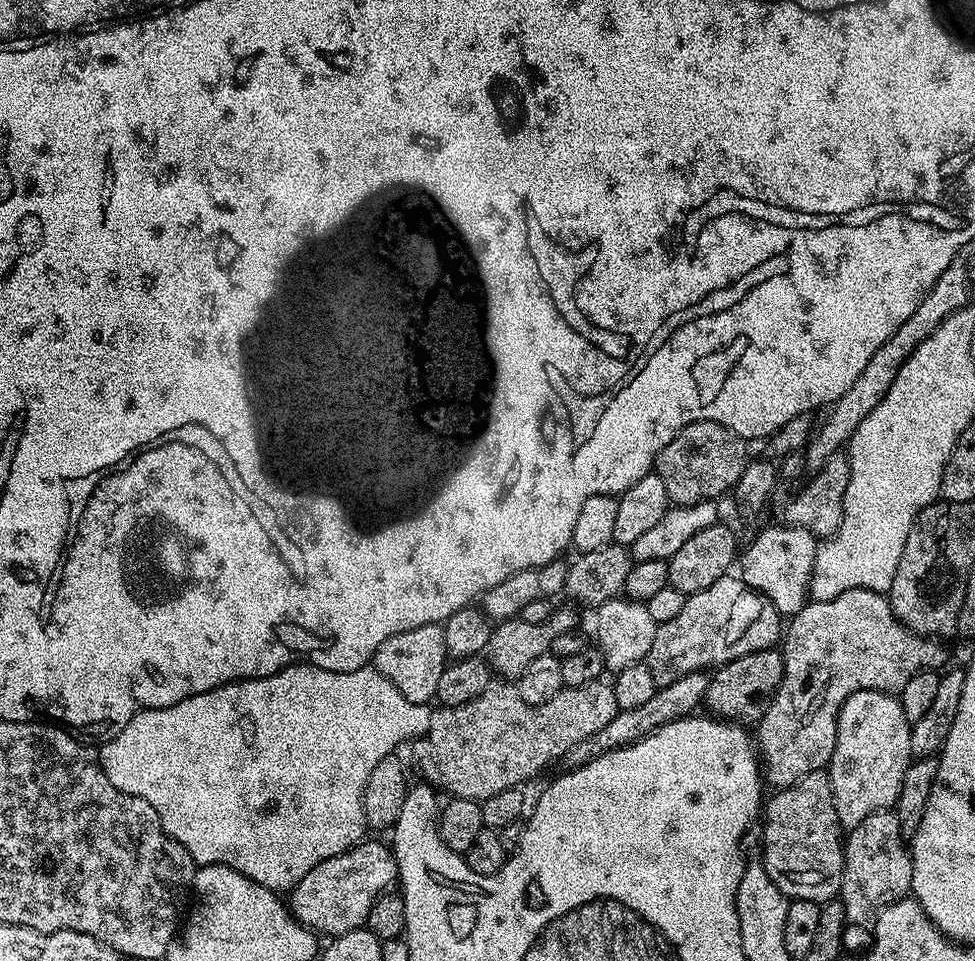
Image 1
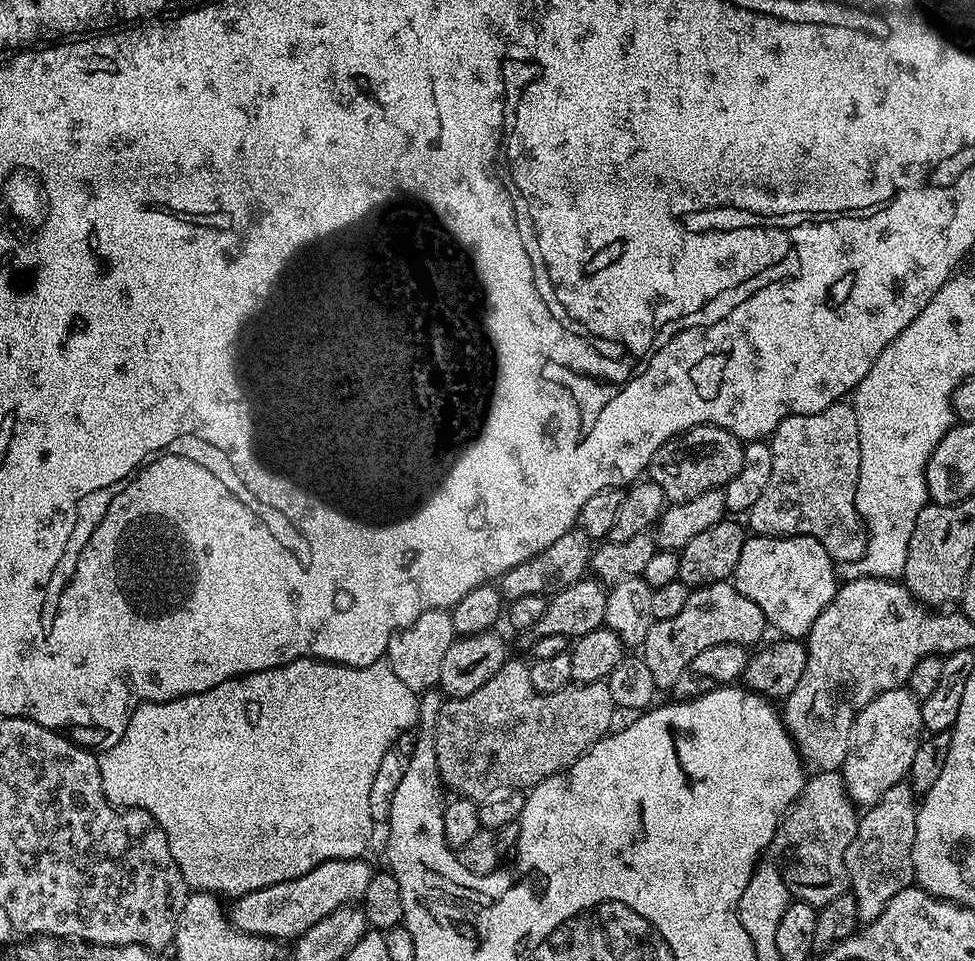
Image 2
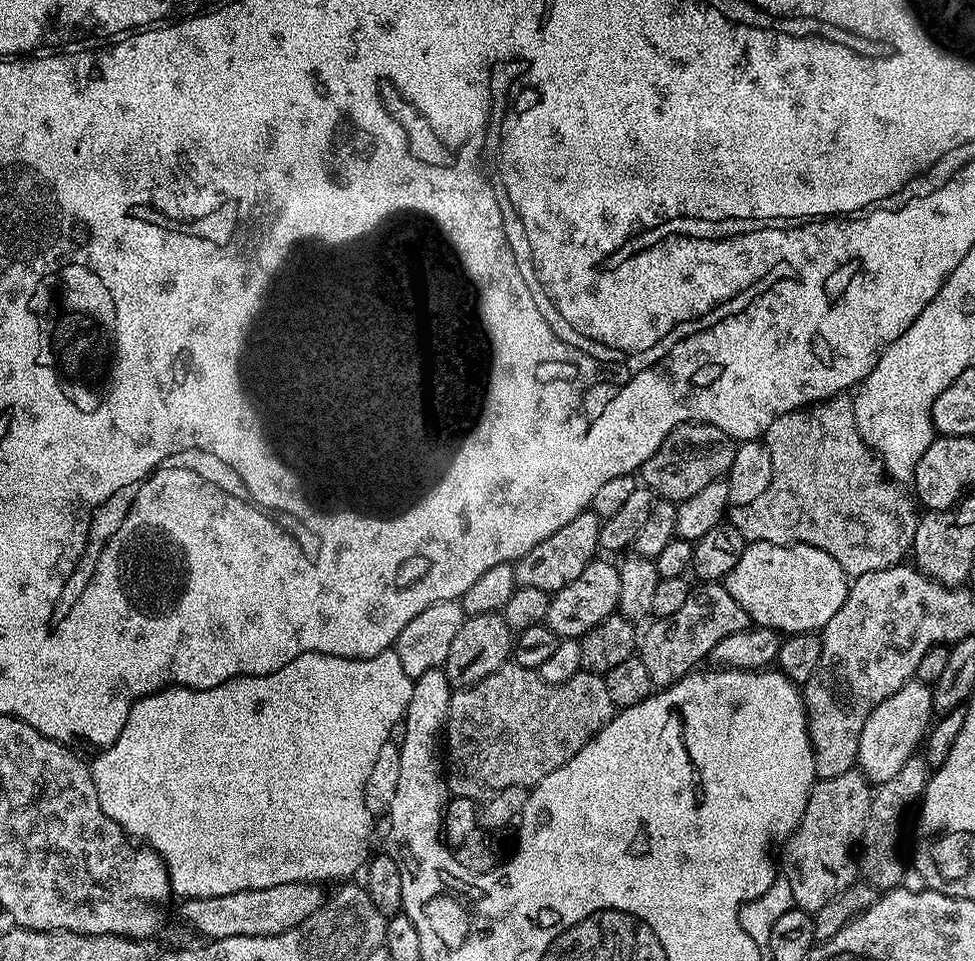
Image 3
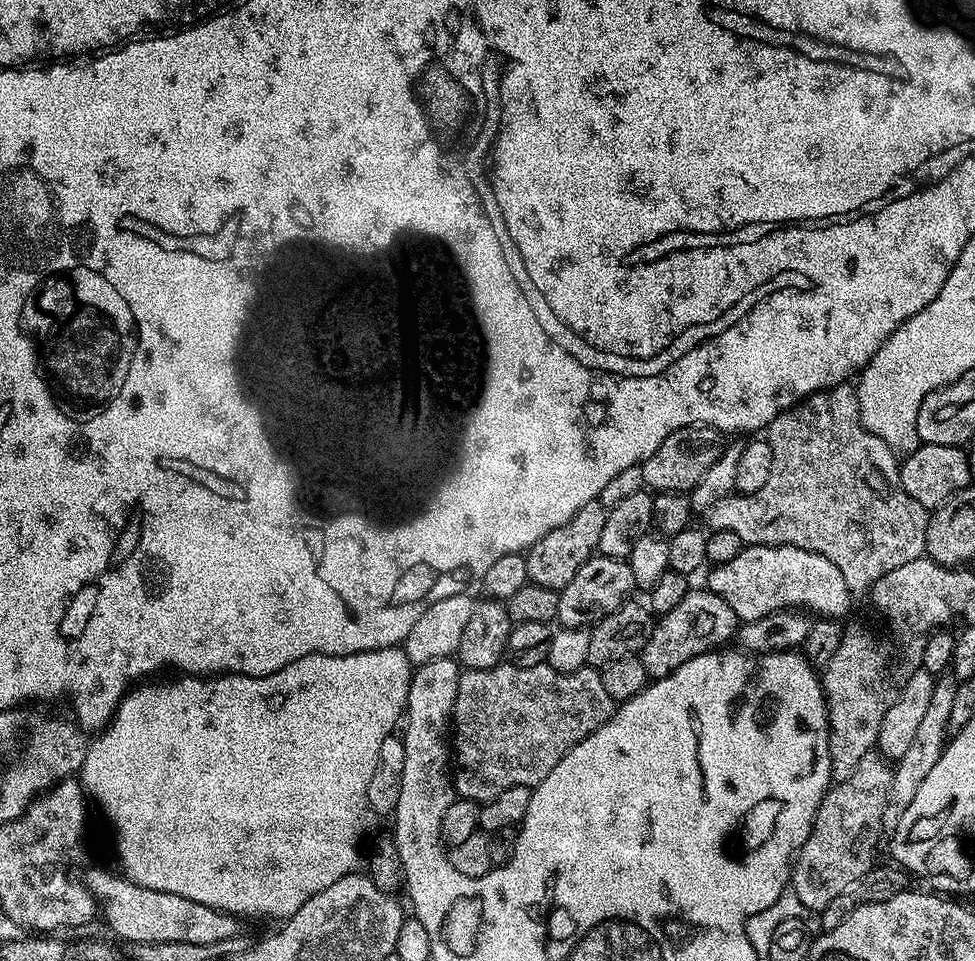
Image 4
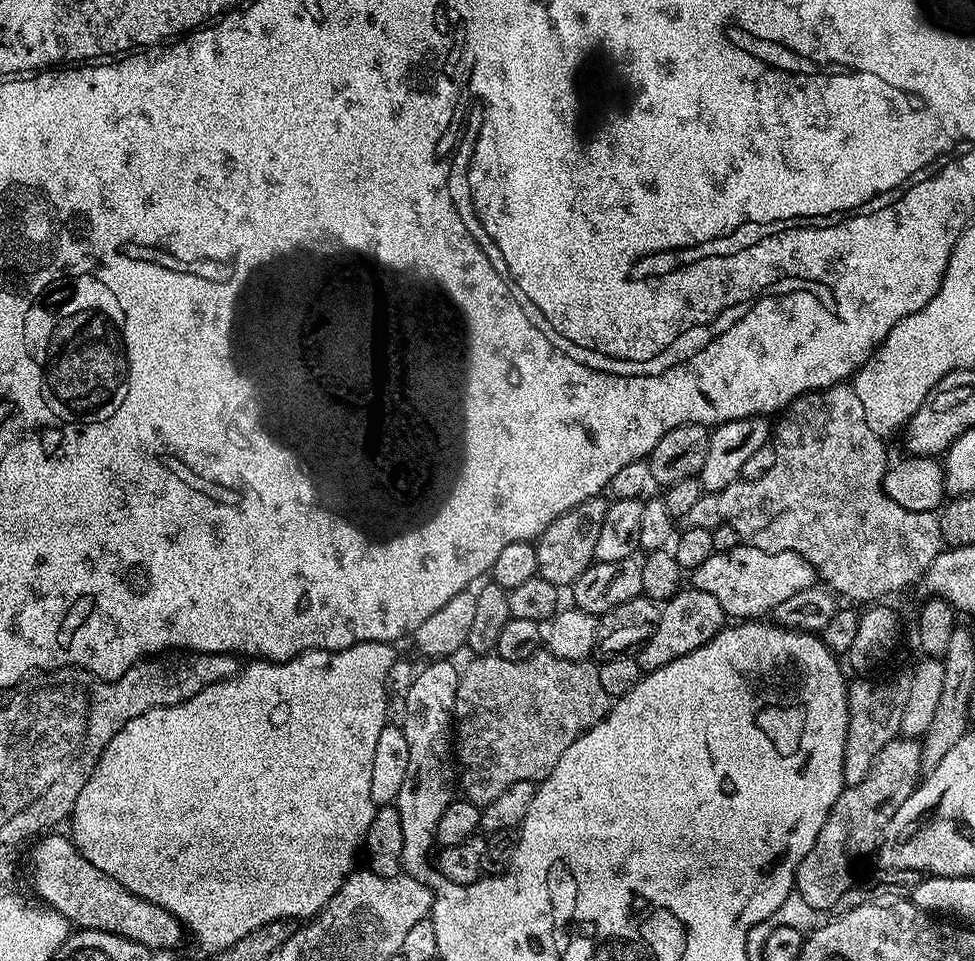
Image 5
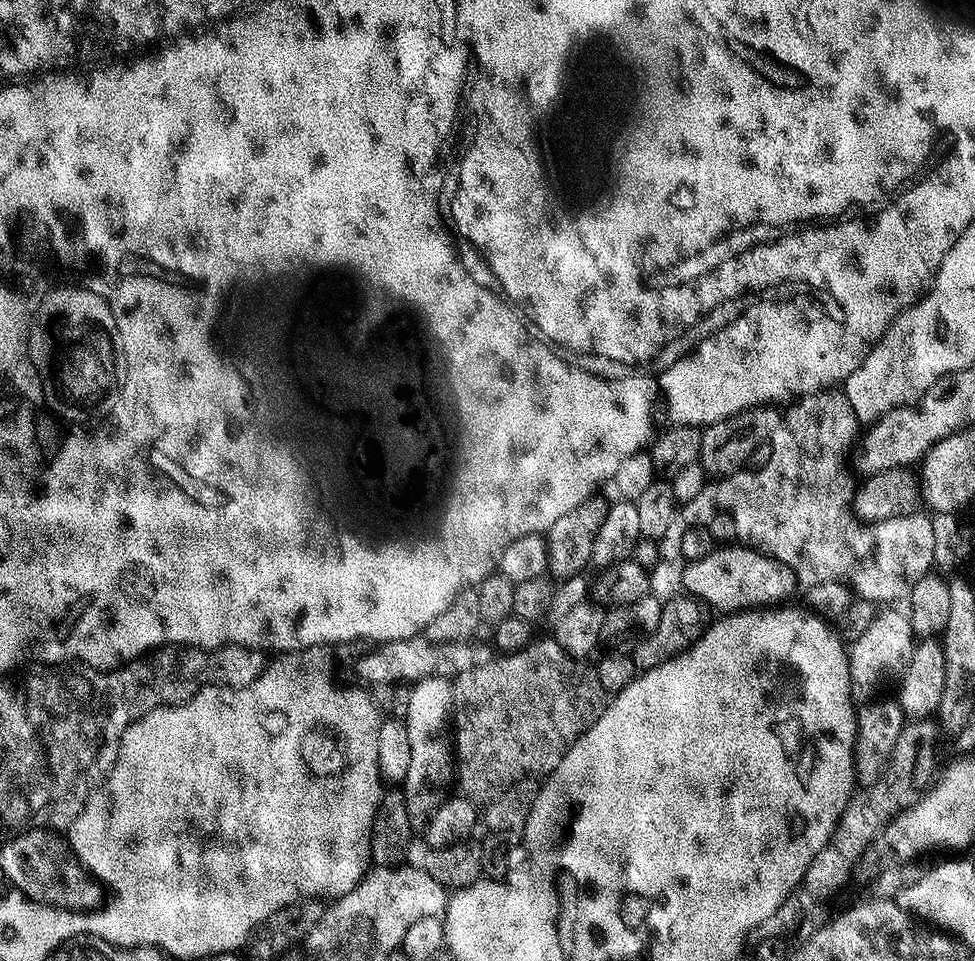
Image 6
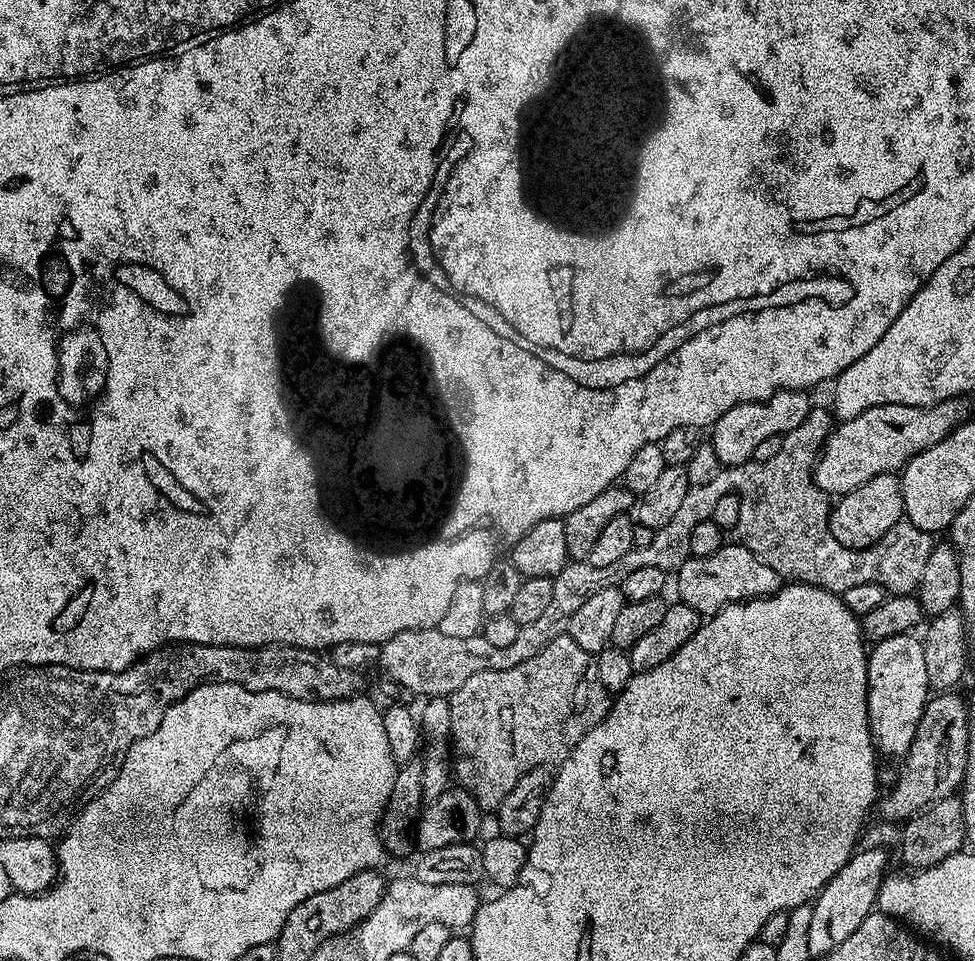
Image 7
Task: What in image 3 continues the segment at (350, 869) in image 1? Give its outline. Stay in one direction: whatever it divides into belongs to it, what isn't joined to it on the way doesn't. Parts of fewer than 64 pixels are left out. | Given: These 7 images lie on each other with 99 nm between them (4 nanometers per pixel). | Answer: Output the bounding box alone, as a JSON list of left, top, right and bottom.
[180,884,326,941]

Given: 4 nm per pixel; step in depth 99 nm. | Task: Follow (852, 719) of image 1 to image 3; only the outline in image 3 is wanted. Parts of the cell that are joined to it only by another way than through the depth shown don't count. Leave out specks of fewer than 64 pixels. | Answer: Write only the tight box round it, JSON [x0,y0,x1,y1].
[856,678,933,785]

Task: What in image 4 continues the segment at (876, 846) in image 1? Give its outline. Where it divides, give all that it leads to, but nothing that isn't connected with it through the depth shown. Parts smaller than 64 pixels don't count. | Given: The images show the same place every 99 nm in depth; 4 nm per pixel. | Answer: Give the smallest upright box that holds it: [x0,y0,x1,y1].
[884,674,957,825]

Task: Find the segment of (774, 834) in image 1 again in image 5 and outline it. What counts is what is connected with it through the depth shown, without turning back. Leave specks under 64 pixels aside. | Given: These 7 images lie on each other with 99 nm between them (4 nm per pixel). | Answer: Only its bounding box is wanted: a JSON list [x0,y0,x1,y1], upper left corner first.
[795,738,922,910]

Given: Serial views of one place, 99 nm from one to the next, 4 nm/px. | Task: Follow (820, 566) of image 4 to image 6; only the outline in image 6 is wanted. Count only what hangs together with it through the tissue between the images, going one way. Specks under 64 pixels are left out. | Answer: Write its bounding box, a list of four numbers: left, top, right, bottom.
[683,546,798,614]

